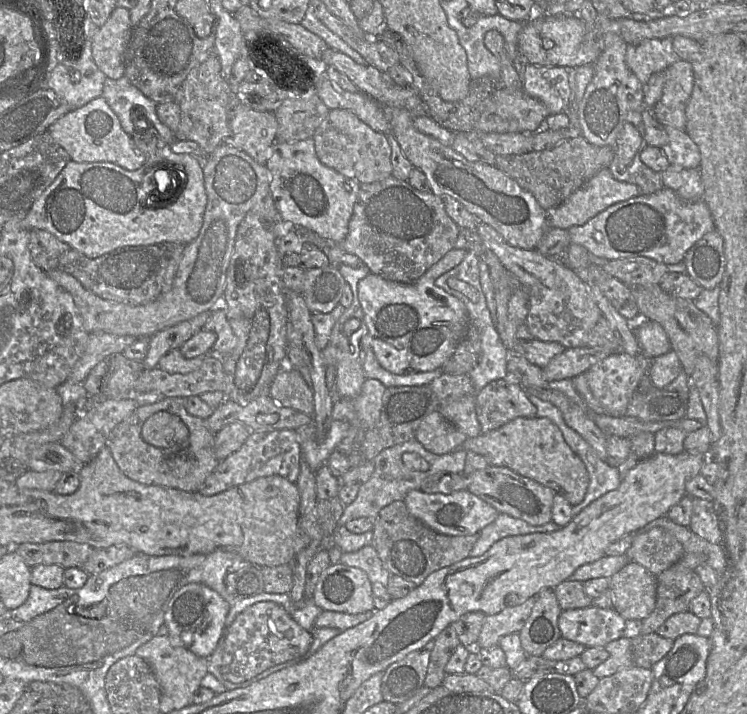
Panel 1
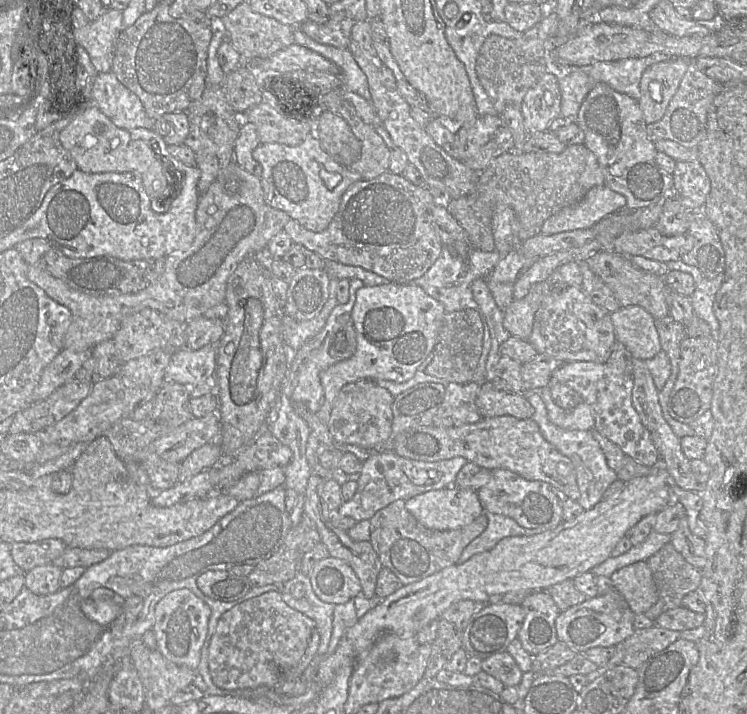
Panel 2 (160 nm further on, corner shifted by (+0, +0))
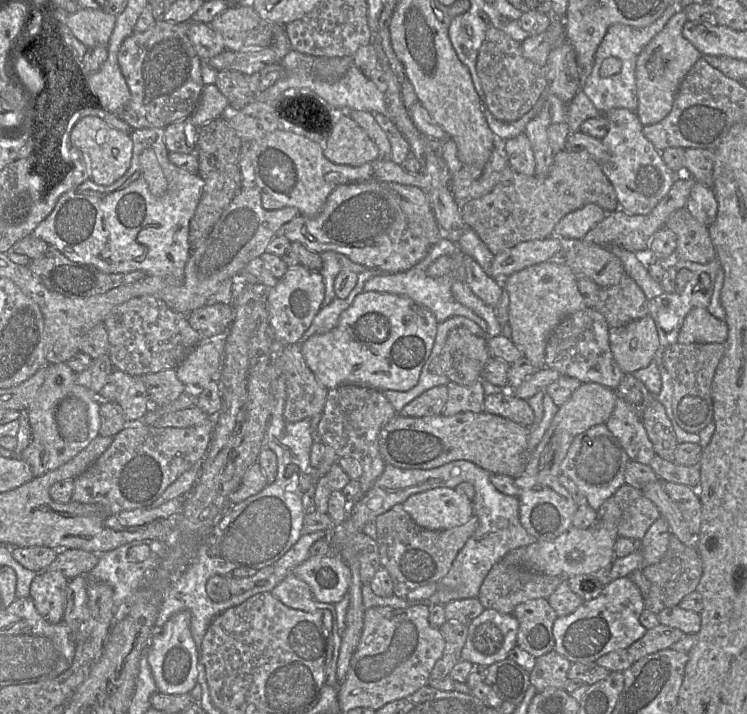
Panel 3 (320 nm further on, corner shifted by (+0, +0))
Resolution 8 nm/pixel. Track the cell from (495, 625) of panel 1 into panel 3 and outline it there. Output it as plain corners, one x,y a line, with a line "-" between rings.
484,609
468,624
461,659
486,667
506,659
517,645
518,629
519,623
513,614

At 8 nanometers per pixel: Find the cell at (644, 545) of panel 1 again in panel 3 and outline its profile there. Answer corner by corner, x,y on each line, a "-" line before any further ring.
626,483
612,497
622,511
617,527
619,537
640,542
649,527
660,518
658,508
640,489

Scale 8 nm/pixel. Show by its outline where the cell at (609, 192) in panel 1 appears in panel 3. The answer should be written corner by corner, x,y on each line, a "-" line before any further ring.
587,204
565,215
554,227
554,236
566,243
583,239
583,237
600,221
607,212
596,204

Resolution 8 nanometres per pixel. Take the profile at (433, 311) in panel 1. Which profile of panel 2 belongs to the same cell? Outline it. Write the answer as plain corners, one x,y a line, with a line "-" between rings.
390,283
363,286
356,292
352,321
357,335
355,354
320,374
324,390
318,417
327,424
334,400
345,385
360,379
389,380
397,383
411,379
418,367
435,349
446,311
442,303
417,285

